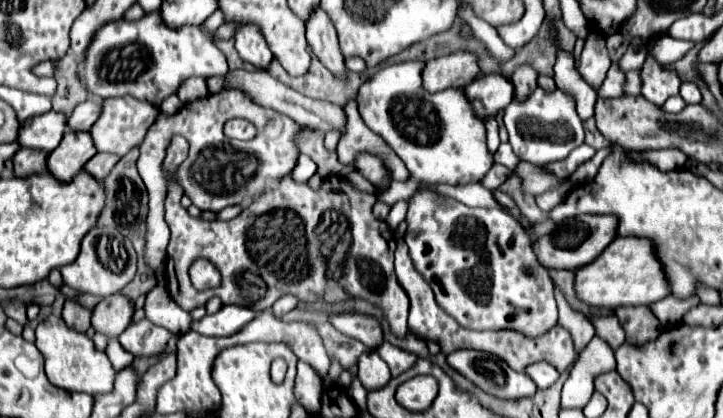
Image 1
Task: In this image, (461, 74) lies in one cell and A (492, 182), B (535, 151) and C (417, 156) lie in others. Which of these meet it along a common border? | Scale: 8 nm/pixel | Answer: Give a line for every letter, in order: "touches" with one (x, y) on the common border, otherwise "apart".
A: apart
B: apart
C: touches (437, 91)

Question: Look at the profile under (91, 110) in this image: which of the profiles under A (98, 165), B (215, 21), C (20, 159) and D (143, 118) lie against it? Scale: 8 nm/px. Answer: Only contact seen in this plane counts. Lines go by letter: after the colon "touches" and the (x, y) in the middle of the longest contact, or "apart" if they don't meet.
A: apart
B: apart
C: apart
D: touches (96, 116)

